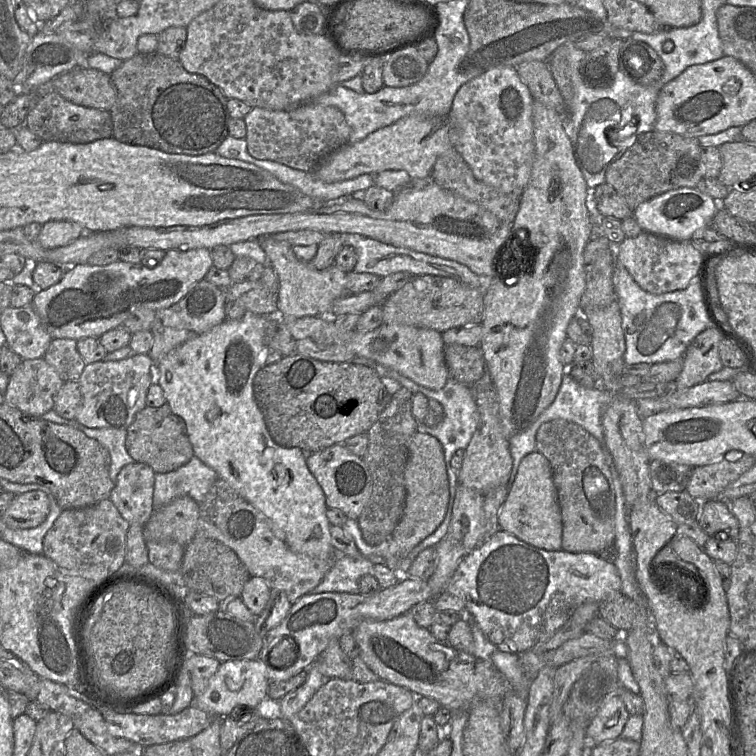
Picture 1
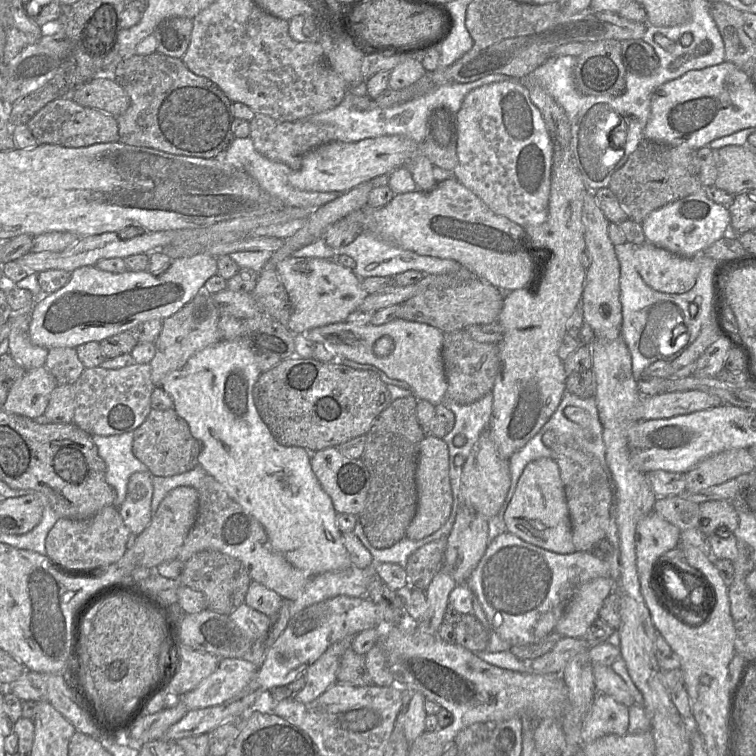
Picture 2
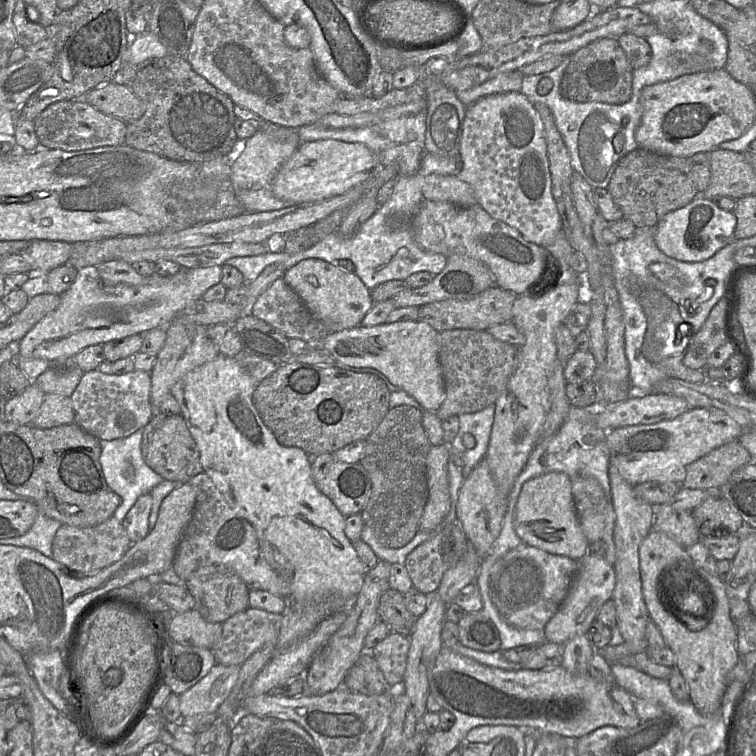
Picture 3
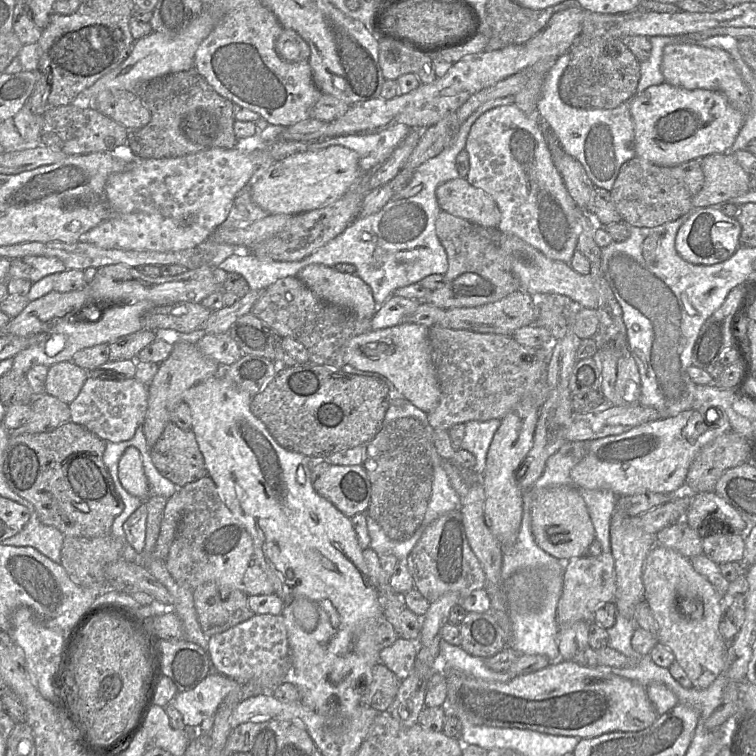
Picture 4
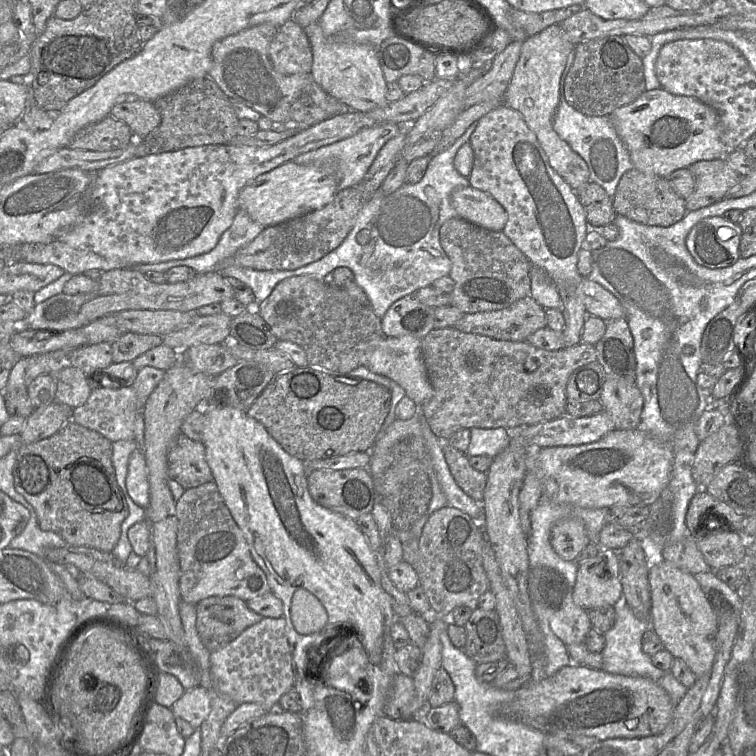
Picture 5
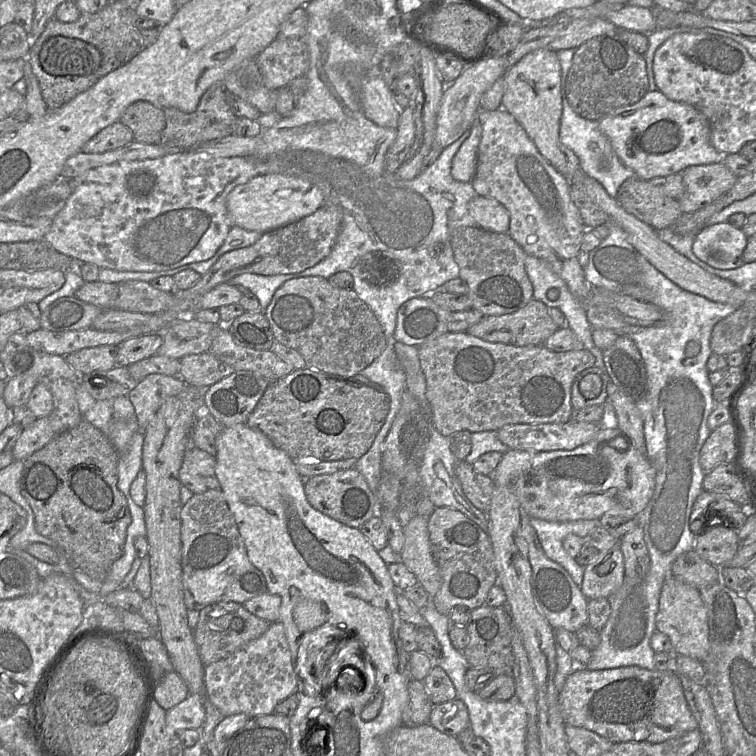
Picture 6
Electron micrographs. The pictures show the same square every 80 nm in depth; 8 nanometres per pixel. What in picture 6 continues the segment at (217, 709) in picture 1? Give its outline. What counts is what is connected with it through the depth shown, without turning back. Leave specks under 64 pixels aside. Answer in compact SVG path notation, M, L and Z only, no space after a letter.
M189 694L173 708L166 710L166 726L170 732L179 736L185 729L199 730L206 719L203 696Z

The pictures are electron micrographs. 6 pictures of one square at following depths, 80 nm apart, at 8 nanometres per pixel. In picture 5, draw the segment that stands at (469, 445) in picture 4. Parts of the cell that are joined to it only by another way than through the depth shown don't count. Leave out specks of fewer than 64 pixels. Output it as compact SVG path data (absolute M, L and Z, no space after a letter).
M471 428L470 443L465 453L470 456L487 456L494 458L504 451L509 443L509 429L505 428Z

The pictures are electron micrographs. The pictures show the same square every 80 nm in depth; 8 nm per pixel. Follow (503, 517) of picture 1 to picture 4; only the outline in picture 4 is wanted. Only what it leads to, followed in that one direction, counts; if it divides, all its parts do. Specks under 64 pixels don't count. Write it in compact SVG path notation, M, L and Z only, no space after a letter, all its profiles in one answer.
M573 484L547 488L538 495L531 509L531 531L538 546L559 561L583 556L595 538L585 502Z

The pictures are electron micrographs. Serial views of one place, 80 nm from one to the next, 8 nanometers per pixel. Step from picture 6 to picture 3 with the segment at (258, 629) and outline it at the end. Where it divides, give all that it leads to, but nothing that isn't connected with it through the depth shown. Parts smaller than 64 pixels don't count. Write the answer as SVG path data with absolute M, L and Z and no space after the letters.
M223 564L198 568L183 585L195 599L194 609L208 622L223 623L234 614L249 608L249 587L232 569Z

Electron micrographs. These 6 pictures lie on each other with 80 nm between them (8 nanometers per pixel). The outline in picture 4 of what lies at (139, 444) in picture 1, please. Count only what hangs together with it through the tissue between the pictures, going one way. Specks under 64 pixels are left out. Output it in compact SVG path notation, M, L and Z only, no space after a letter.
M172 421L150 449L150 457L159 473L177 487L208 475L194 433L180 429Z

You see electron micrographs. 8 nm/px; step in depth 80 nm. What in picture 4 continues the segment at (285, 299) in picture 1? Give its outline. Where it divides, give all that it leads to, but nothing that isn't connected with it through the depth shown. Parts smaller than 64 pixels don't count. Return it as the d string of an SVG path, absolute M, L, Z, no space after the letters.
M310 264L296 277L326 303L349 310L360 318L371 319L376 313L370 287L355 274L342 273L321 264Z

